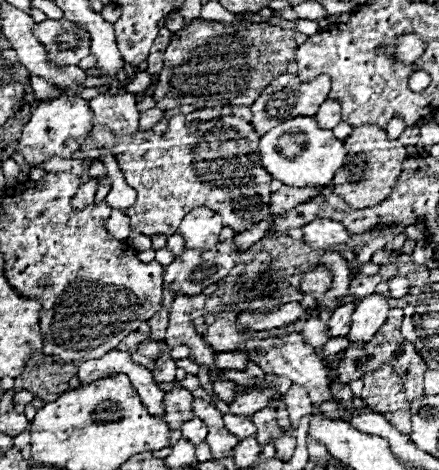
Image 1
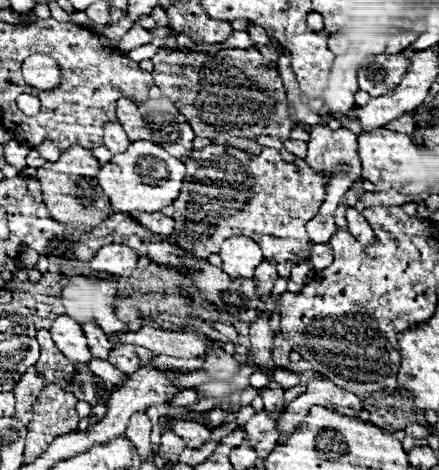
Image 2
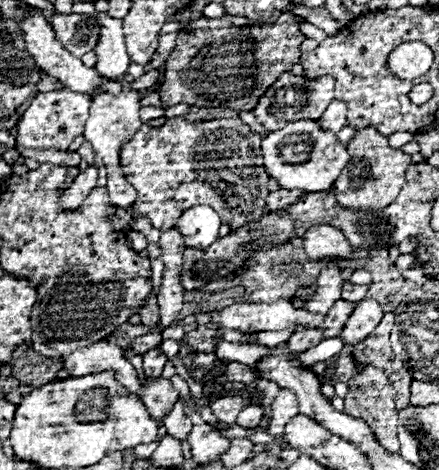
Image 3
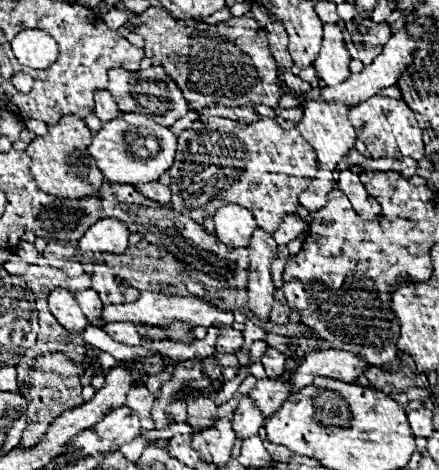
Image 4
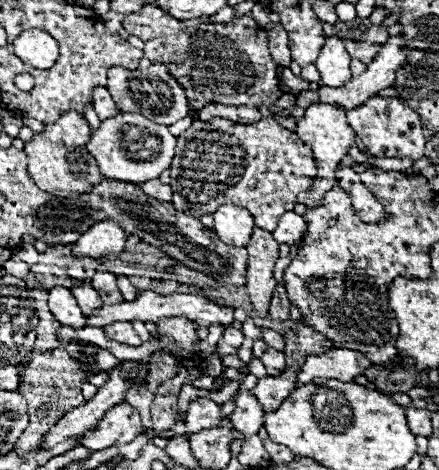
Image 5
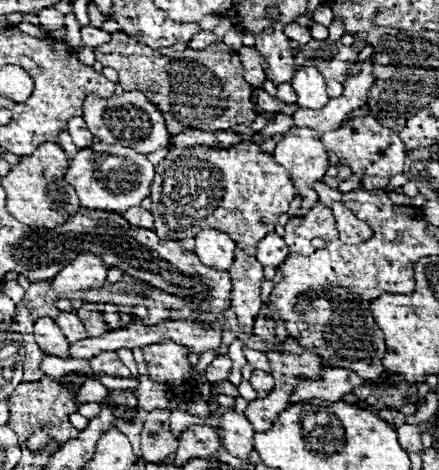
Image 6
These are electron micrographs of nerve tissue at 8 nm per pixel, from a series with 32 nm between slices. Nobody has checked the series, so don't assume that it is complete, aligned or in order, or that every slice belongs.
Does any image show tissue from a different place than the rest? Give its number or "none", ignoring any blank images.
none

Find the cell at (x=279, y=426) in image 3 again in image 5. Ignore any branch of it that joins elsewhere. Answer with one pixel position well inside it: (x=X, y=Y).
(x=138, y=397)

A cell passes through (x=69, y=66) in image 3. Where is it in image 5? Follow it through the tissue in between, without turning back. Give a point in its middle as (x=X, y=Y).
(x=381, y=73)

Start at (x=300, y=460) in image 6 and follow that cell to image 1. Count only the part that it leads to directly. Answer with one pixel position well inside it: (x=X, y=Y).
(x=90, y=431)

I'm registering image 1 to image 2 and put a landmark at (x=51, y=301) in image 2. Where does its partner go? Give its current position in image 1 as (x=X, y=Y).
(x=390, y=277)

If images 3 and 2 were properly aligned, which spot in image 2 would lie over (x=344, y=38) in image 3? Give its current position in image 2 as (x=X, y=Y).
(x=111, y=55)

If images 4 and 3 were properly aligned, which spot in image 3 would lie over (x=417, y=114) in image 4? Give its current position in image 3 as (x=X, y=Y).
(x=23, y=104)

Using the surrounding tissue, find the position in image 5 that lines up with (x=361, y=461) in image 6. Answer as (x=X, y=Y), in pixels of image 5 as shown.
(x=369, y=442)

